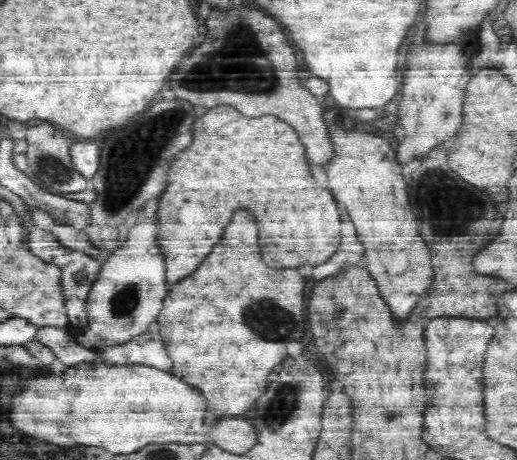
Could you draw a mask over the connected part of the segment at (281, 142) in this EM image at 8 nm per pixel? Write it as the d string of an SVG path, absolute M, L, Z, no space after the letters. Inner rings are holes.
M218 105L214 108L207 109L204 114L194 118L192 123L192 140L176 154L173 154L170 174L167 174L167 183L164 192L158 197L158 206L156 206L155 212L155 225L153 228L153 242L156 242L160 254L164 256L164 266L166 266L166 280L170 282L180 282L182 278L180 276L188 276L192 270L196 270L196 266L210 254L212 246L220 240L220 234L224 232L224 226L228 224L230 216L234 214L236 208L240 206L248 206L254 214L256 214L256 222L258 222L258 242L260 242L260 250L262 250L262 258L264 262L268 262L270 266L300 266L300 264L318 264L318 262L324 262L328 256L332 256L332 252L336 252L338 244L340 244L340 210L336 206L336 200L334 200L334 194L330 190L326 190L324 186L320 186L310 170L308 170L308 164L306 164L306 158L304 158L304 146L301 142L299 134L287 123L280 122L280 118L274 115L262 115L260 118L248 118L244 114L240 114L236 107L232 105ZM228 192L228 206L230 208L212 208L214 212L220 212L216 216L206 216L206 214L198 214L198 208L200 210L210 210L210 208L204 208L204 202L206 200L216 200L214 196L218 194L226 194Z

